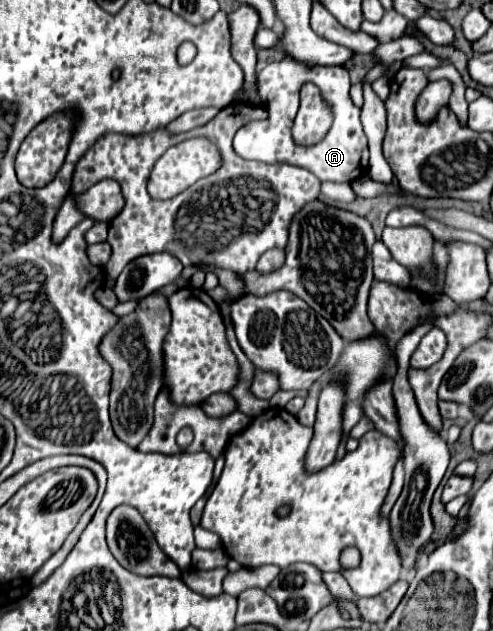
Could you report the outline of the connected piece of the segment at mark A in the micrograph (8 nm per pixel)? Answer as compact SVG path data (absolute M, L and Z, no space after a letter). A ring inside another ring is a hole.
M282 58L280 62L268 64L258 74L258 90L270 116L266 120L254 120L244 124L234 136L234 150L238 156L260 162L286 162L310 170L320 180L330 182L352 182L366 172L362 166L362 154L368 158L366 134L360 122L360 108L352 104L350 98L350 74L344 66L314 66L308 68L296 58ZM304 82L314 82L320 88L322 100L330 106L332 126L328 134L316 146L300 146L292 138L294 118L300 106L300 86Z

